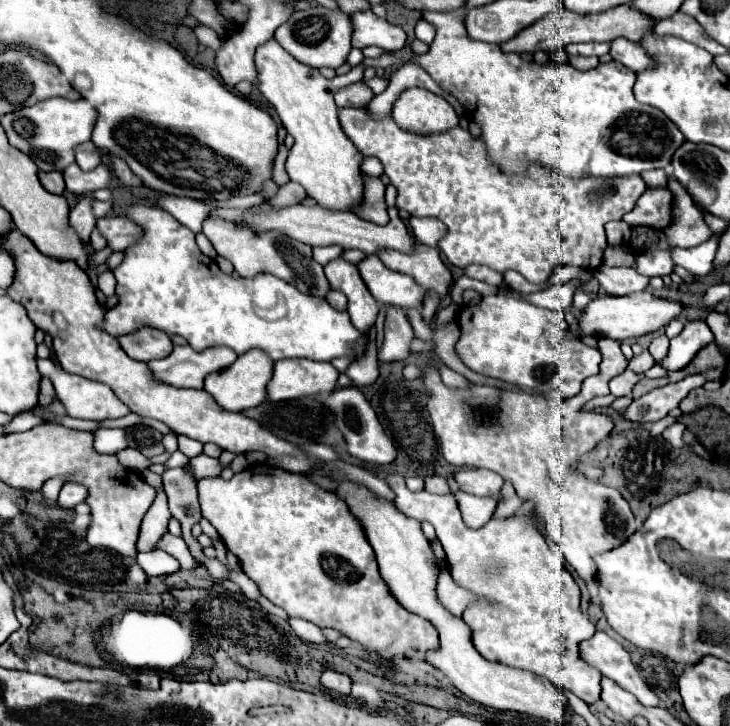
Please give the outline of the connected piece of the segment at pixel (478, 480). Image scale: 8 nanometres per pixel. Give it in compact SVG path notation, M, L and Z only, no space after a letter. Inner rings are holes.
M460 468L454 474L456 482L460 488L468 494L476 496L494 496L500 500L500 488L502 488L502 476L490 470L480 470L480 468Z

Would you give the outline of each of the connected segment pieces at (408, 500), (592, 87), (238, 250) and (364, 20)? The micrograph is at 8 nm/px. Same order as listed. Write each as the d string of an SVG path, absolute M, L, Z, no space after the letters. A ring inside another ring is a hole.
M388 474L384 480L396 492L394 504L400 512L420 522L426 520L434 526L436 538L440 540L446 552L448 570L454 582L466 590L472 590L480 598L474 604L470 604L470 608L466 608L466 612L462 614L462 620L472 630L472 644L480 652L480 656L490 662L498 662L512 668L534 672L538 676L546 676L552 684L556 684L558 688L570 690L586 704L598 704L602 674L594 666L584 664L580 656L580 642L594 636L596 632L594 624L588 620L586 614L580 612L580 590L572 574L566 570L564 562L550 552L544 536L536 528L534 518L526 514L508 516L508 518L492 516L482 528L472 530L464 524L454 494L438 496L426 490L410 492L400 474Z
M466 10L454 12L424 12L426 22L434 24L436 38L432 48L416 56L416 62L442 86L456 96L470 112L472 120L482 126L482 140L488 146L488 154L496 164L510 172L522 172L528 162L556 168L562 176L626 176L640 174L650 168L668 168L674 152L686 140L672 120L666 120L662 112L652 106L638 104L634 98L634 72L618 62L600 64L594 70L578 72L570 64L528 64L518 54L504 54L498 44L470 40L462 18Z
M218 216L206 218L204 234L212 242L212 246L216 248L218 256L228 258L234 264L236 272L244 278L256 276L260 272L268 272L268 274L274 274L274 276L290 282L290 284L294 282L294 286L300 292L314 294L314 296L320 296L320 298L324 298L324 294L330 290L330 284L324 276L322 266L318 266L312 260L312 248L306 246L306 244L300 244L300 252L298 252L296 242L290 240L288 236L280 236L278 232L258 232L248 224L238 226L230 220L222 220Z
M356 10L350 14L352 22L352 46L366 48L366 46L380 46L390 52L398 52L404 42L406 34L400 26L392 26L384 18L378 18L372 10Z

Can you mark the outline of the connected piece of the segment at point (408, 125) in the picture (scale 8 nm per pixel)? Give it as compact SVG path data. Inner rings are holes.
M424 88L404 90L392 106L398 126L416 134L436 134L458 126L458 114L442 98Z

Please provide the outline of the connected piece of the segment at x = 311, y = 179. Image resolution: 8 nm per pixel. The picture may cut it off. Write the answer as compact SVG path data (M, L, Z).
M272 38L270 42L262 44L256 48L256 88L260 90L260 94L274 106L274 110L278 112L284 128L288 130L288 134L294 136L294 146L288 154L288 160L285 163L286 172L290 176L292 182L298 182L304 186L306 194L310 198L314 198L322 208L326 210L336 210L336 212L352 212L354 208L358 208L362 204L364 198L364 178L360 172L360 164L364 160L364 156L354 148L354 144L350 144L350 140L344 136L340 124L338 124L338 116L336 116L336 104L334 104L334 92L362 80L362 66L352 68L346 76L336 76L334 80L326 80L316 68L304 66L300 64L296 58L292 58L278 42L276 38Z

